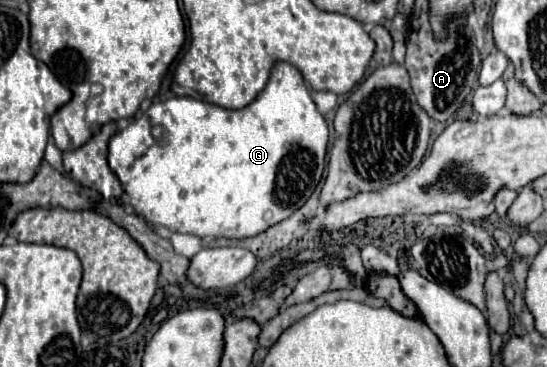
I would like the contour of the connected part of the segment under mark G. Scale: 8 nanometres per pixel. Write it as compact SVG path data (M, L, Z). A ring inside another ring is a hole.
M277 61L271 69L269 81L265 85L265 89L259 93L259 97L255 97L253 103L249 103L243 109L231 111L231 109L223 109L219 105L207 103L207 101L199 101L193 97L173 97L167 101L159 101L159 103L151 103L151 107L145 111L147 123L141 125L139 117L131 119L131 123L123 129L117 131L111 141L109 141L109 167L115 171L115 175L119 177L121 185L125 187L125 193L131 197L131 205L133 209L145 217L149 223L153 225L161 225L167 227L169 231L177 231L177 233L189 233L189 235L197 235L197 237L229 237L229 239L239 239L239 237L253 237L261 231L265 231L267 227L287 219L289 215L293 215L299 207L305 205L305 201L309 199L309 195L313 193L313 189L317 187L321 175L323 175L323 167L325 167L325 153L327 153L327 143L329 143L329 127L323 119L323 115L317 111L315 101L311 99L311 93L305 85L303 75L285 61ZM153 127L161 127L163 129L163 137L155 139L151 129Z

